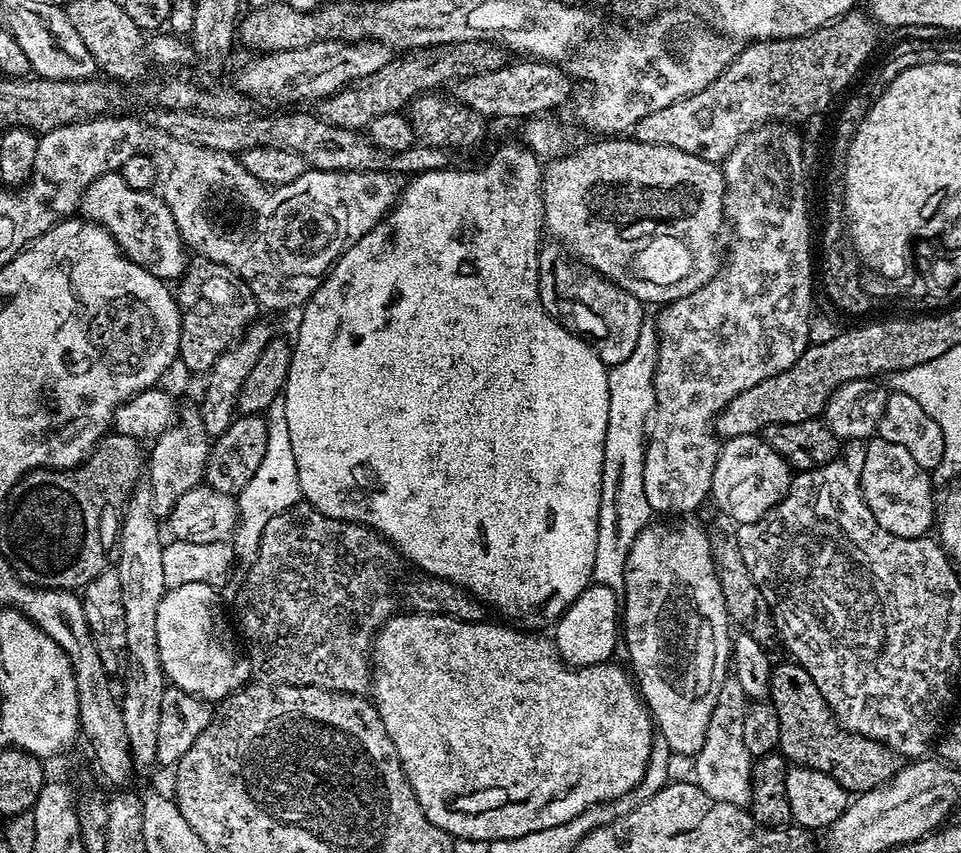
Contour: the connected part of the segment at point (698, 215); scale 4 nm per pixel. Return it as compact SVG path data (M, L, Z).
M596 138L593 144L584 144L577 152L569 150L564 155L547 161L540 182L540 193L544 199L544 228L552 231L551 239L563 245L585 269L614 282L622 290L634 294L634 298L638 298L645 305L663 306L678 298L689 296L694 290L713 280L722 267L720 227L723 224L725 227L726 224L724 173L719 163L703 160L694 154L686 154L686 150L678 150L674 146L665 144L647 144L635 138L624 139L628 138Z

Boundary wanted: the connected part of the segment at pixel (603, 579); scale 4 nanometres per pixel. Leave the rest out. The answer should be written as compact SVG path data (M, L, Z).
M651 323L642 326L638 342L626 362L618 362L608 368L608 389L610 390L610 418L606 422L606 442L604 443L604 465L602 466L602 490L600 491L600 509L598 510L598 546L594 546L593 581L602 586L620 590L624 586L626 558L634 538L643 528L647 528L654 513L646 502L646 486L642 478L644 469L644 441L646 429L652 412L656 408L656 395L652 375L656 369L656 330Z

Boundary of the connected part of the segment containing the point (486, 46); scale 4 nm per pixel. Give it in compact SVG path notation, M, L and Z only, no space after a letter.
M467 40L453 44L435 44L429 48L404 50L399 53L398 58L386 62L382 70L374 70L374 74L356 80L342 90L338 90L336 95L327 96L319 101L318 115L338 127L364 130L372 125L374 118L382 114L399 112L417 96L439 89L436 87L443 80L455 82L464 76L473 76L476 72L498 70L509 63L509 60L509 53L500 45L493 44L491 40Z

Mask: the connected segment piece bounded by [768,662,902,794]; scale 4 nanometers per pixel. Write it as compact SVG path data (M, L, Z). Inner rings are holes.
M777 663L772 670L768 691L770 703L774 710L778 710L779 751L793 765L830 774L834 782L838 782L849 794L877 788L900 771L901 757L886 745L841 727L810 674L797 663Z

